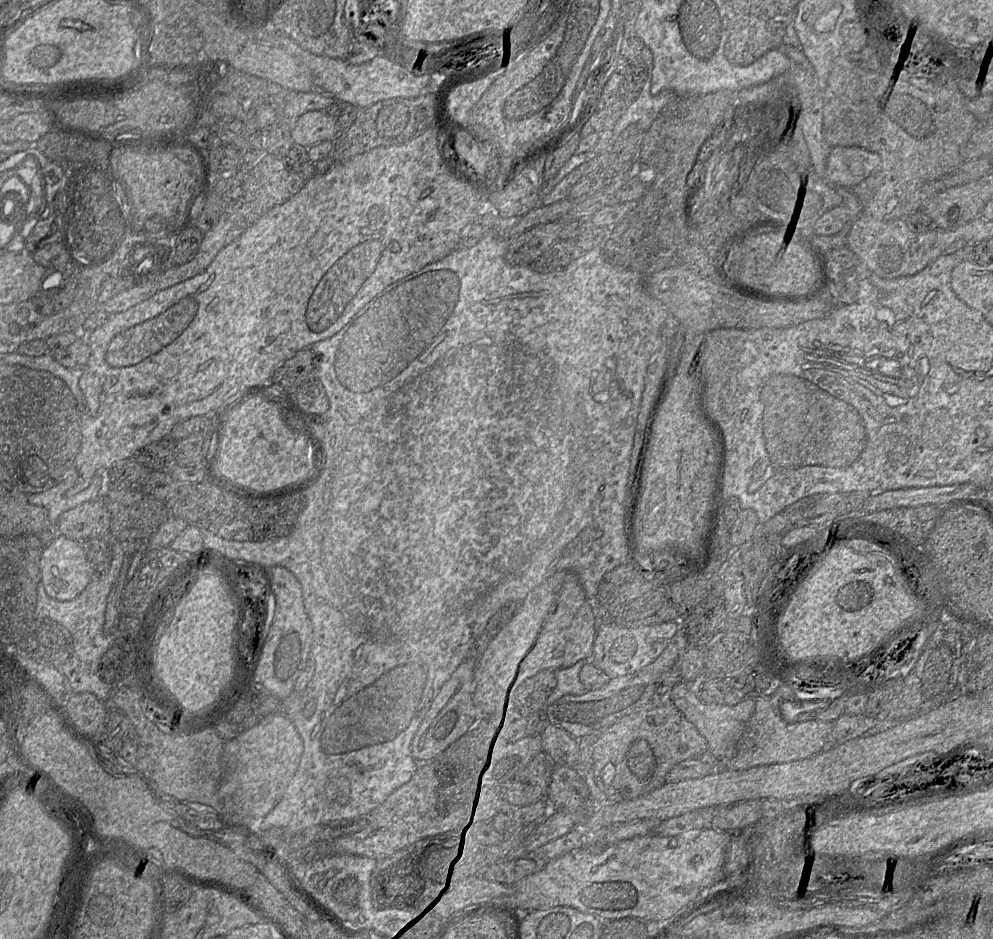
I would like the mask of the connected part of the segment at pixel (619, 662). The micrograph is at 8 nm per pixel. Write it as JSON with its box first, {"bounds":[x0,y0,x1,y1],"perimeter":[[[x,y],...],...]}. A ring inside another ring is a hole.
{"bounds":[590,621,679,679],"perimeter":[[[668,621],[638,628],[621,628],[612,624],[599,626],[594,643],[594,657],[590,662],[593,662],[611,679],[633,674],[651,664],[679,629],[679,621]]]}

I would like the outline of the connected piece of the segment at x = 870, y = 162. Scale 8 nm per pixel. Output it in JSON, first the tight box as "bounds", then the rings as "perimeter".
{"bounds":[826,146,880,188],"perimeter":[[[857,146],[832,147],[826,161],[826,179],[839,187],[853,188],[861,184],[873,171],[880,170],[878,153]]]}

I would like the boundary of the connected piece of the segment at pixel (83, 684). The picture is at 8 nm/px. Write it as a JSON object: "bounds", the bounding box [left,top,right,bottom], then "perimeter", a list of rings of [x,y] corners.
{"bounds":[34,540,125,703],"perimeter":[[[112,540],[112,554],[103,569],[96,571],[94,578],[75,599],[59,601],[51,598],[45,591],[43,583],[37,585],[37,602],[34,619],[49,618],[68,629],[73,638],[73,653],[61,666],[57,667],[67,681],[69,693],[89,692],[100,701],[108,703],[113,685],[108,684],[99,677],[99,665],[102,656],[109,649],[115,635],[105,635],[103,631],[108,597],[116,584],[120,570],[125,559],[125,544]]]}

